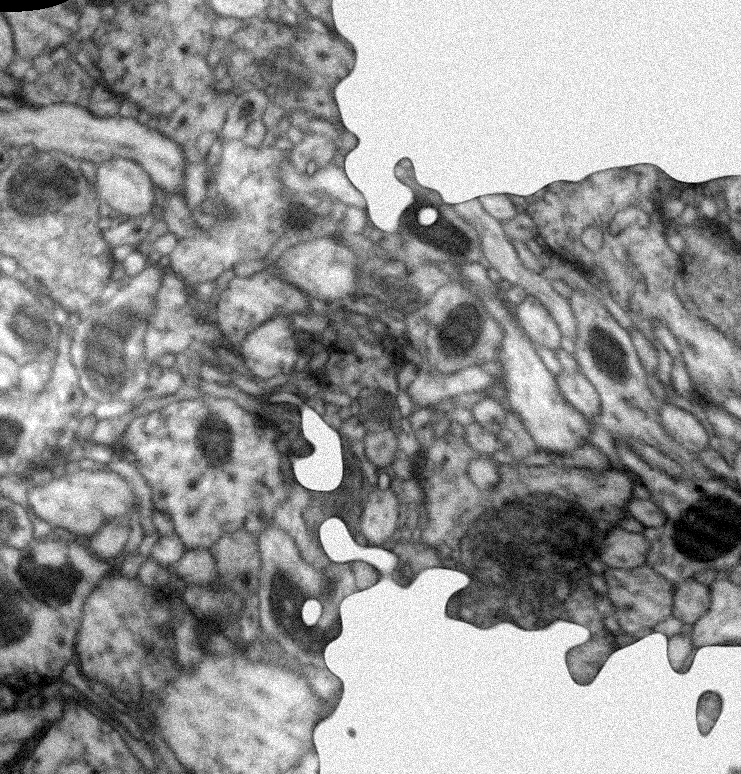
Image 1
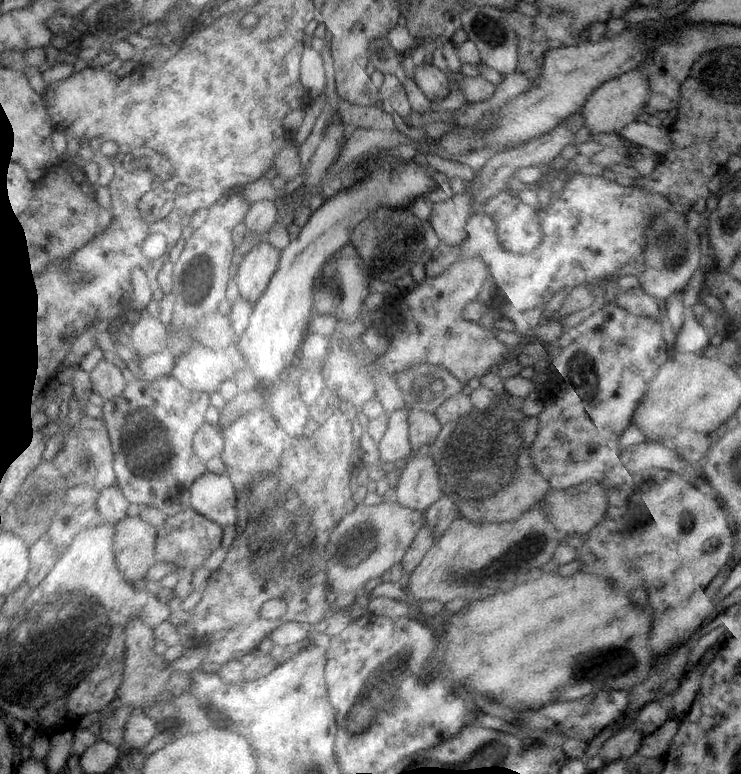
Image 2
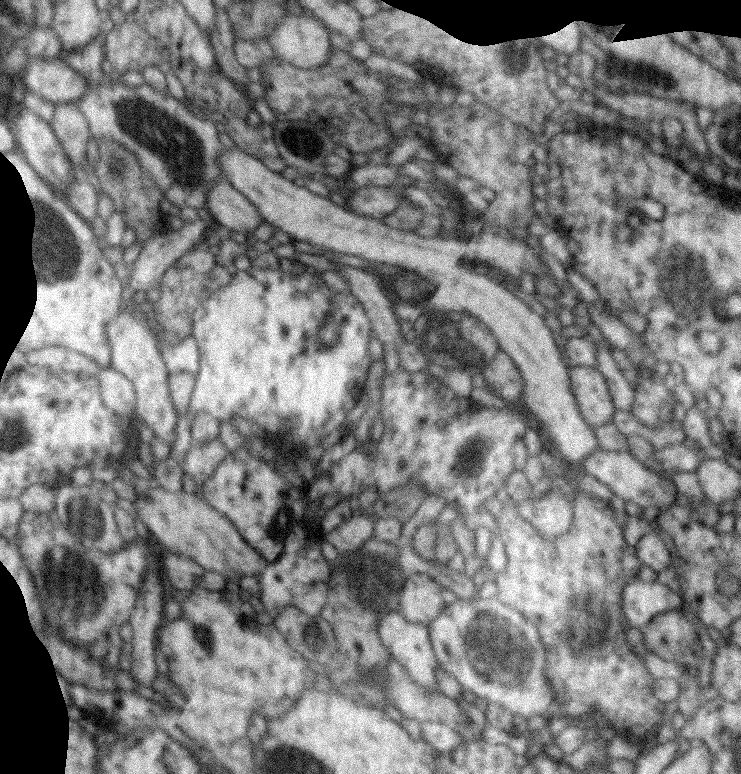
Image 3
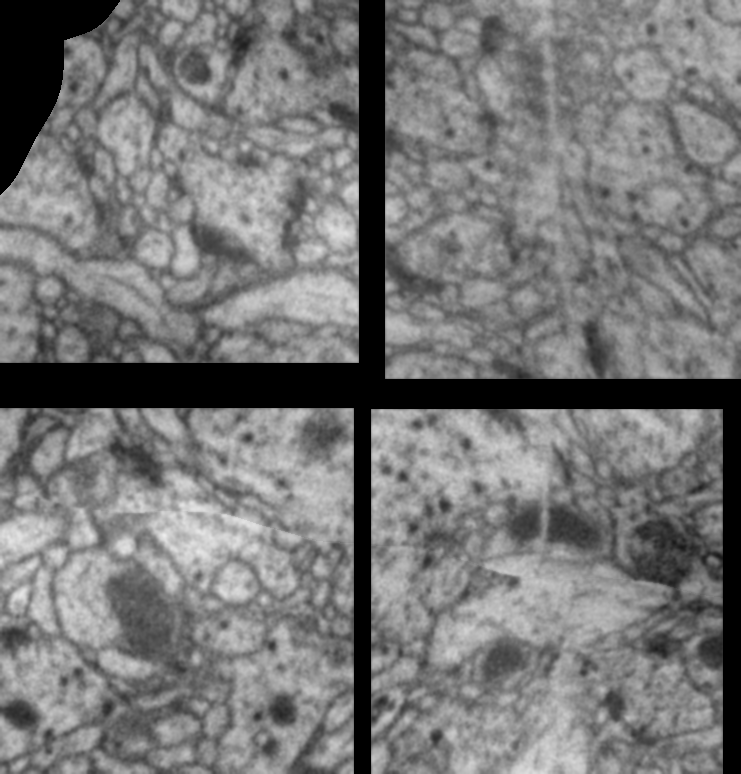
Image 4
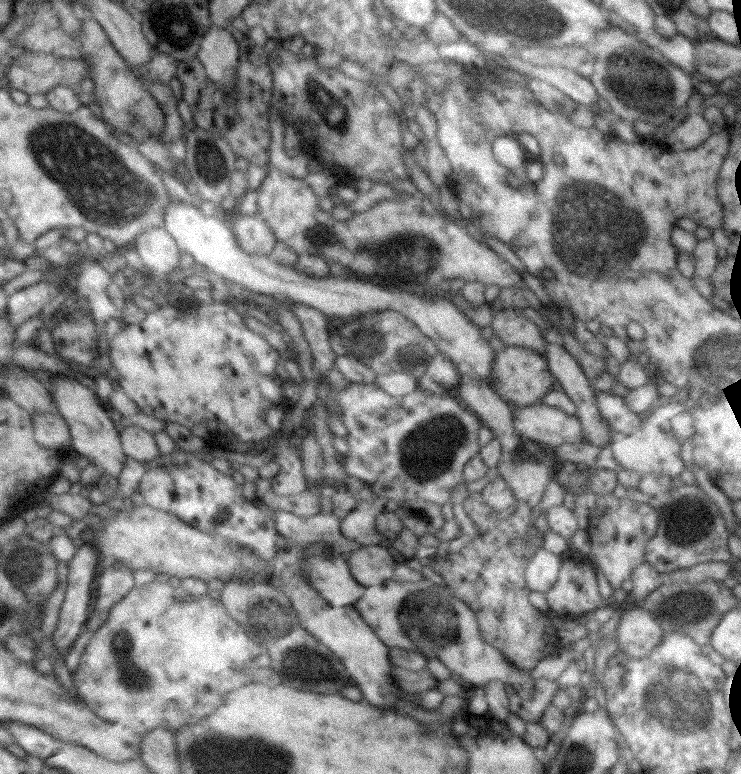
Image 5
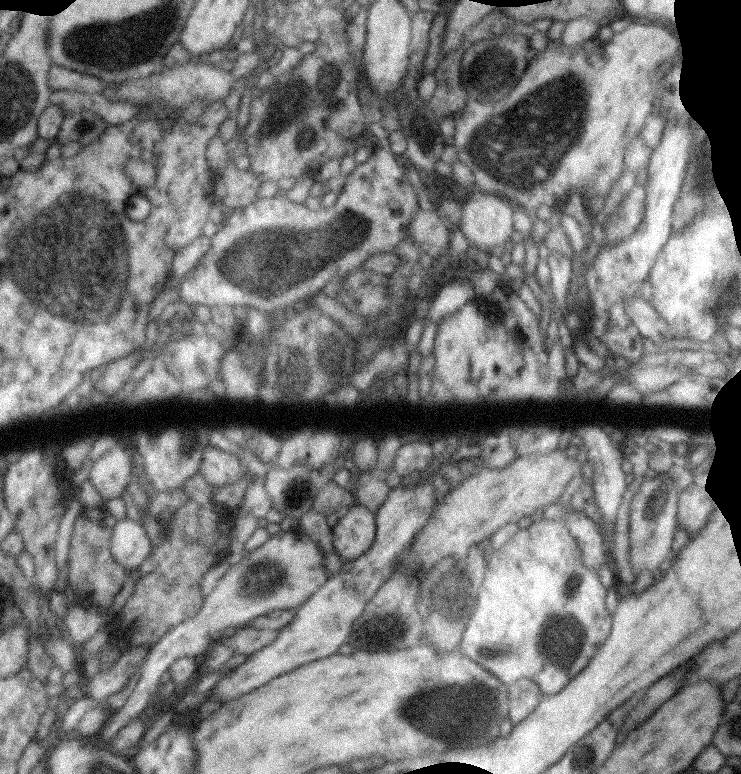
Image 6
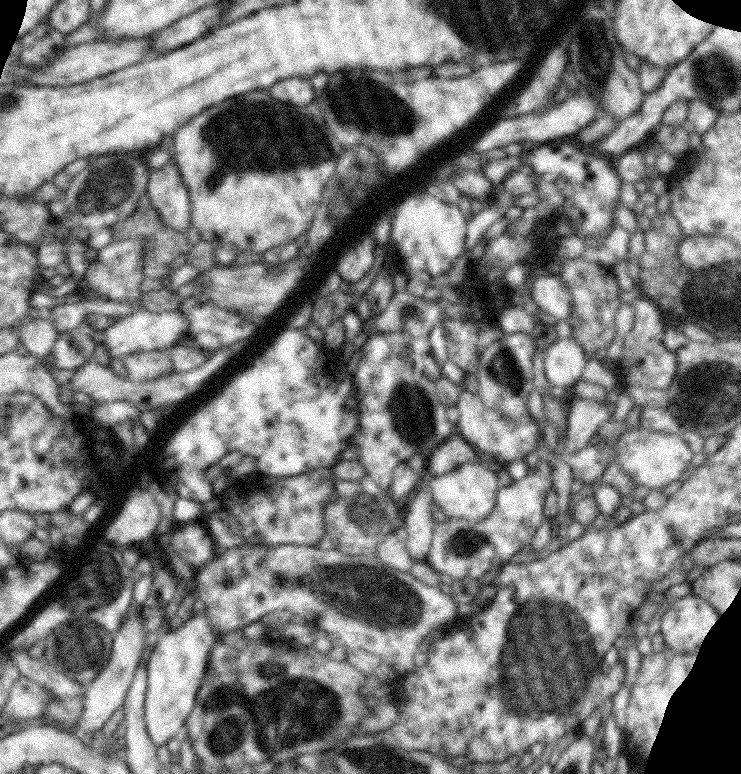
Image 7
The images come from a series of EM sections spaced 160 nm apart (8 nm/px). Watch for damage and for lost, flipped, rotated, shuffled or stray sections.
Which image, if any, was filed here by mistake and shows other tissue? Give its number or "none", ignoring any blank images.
4

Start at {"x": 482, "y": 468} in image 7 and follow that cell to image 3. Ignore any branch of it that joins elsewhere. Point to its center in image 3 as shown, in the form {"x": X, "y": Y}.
{"x": 589, "y": 389}

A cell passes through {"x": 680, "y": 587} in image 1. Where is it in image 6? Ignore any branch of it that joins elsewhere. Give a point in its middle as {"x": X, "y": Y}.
{"x": 8, "y": 655}

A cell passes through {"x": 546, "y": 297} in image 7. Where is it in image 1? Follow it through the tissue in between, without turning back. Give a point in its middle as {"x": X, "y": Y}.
{"x": 623, "y": 551}

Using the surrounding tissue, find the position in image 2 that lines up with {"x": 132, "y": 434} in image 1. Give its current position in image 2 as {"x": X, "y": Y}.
{"x": 658, "y": 326}

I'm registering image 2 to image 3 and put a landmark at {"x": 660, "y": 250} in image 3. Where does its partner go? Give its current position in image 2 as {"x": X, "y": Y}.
{"x": 220, "y": 121}

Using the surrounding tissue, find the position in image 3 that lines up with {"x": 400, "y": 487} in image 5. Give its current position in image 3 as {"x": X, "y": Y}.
{"x": 441, "y": 504}

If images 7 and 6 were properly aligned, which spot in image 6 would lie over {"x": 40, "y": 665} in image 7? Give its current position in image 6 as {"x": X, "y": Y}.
{"x": 527, "y": 42}

